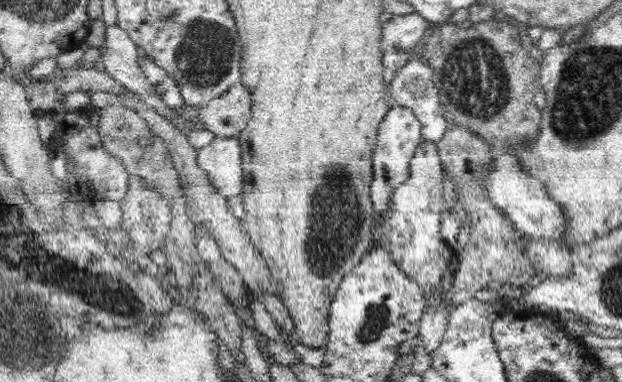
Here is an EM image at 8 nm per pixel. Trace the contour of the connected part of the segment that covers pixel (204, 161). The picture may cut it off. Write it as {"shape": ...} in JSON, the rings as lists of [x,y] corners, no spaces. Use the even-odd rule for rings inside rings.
{"shape":[[[216,136],[208,146],[198,150],[197,161],[217,193],[226,198],[242,193],[242,149],[236,136]]]}

